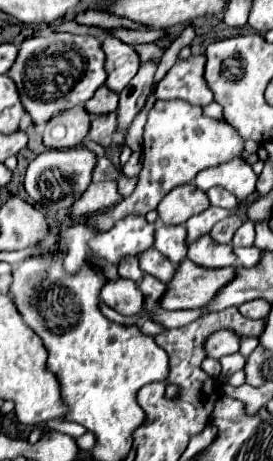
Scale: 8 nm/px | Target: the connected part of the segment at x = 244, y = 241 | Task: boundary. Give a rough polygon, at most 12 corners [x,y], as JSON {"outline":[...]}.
{"outline":[[247,220],[236,231],[232,245],[251,247],[255,225]]}

